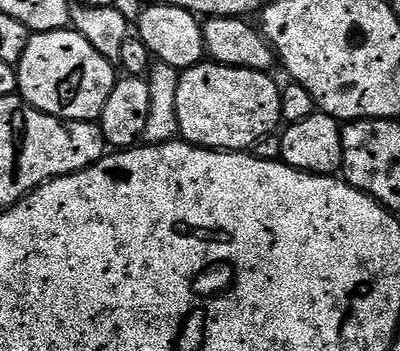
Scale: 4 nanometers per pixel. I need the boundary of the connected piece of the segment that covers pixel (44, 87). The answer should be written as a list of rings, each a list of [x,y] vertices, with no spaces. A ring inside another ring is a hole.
[[[74,29],[32,34],[17,64],[17,70],[18,94],[30,107],[58,119],[72,119],[82,123],[98,120],[117,82],[117,71],[113,63],[97,53],[93,45]]]

